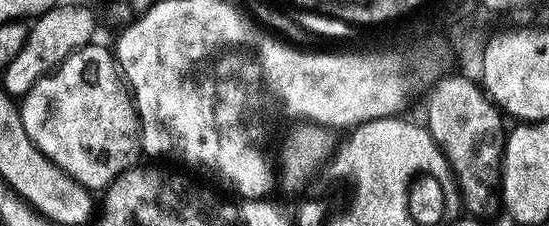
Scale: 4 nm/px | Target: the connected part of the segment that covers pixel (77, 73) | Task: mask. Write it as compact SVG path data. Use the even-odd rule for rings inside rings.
M92 42L79 48L76 52L71 52L60 62L58 68L50 71L47 75L37 81L34 86L28 90L27 95L22 97L19 104L19 113L25 122L25 134L29 134L31 141L37 146L37 150L41 150L41 154L45 154L55 165L61 170L65 170L65 174L69 174L77 182L81 182L88 190L106 190L114 182L122 172L129 171L130 168L136 167L140 163L141 157L141 133L139 130L139 113L135 110L135 101L119 71L118 64L110 47L102 48L99 42Z

